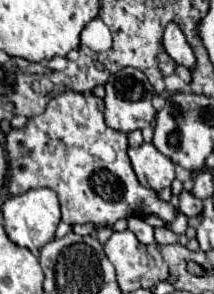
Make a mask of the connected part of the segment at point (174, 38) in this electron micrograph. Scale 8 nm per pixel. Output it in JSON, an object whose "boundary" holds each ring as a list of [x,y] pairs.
{"boundary":[[[170,22],[164,30],[164,38],[162,38],[162,46],[164,50],[184,68],[194,70],[196,68],[196,56],[190,48],[190,44],[186,42],[184,32],[180,30],[180,26],[176,22]]]}

